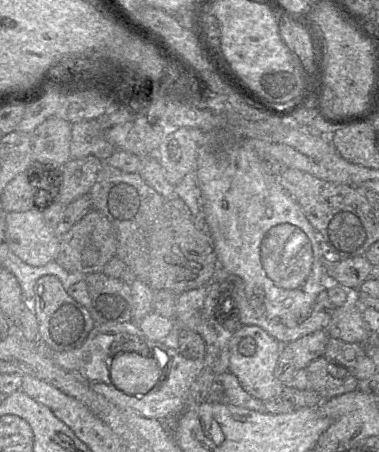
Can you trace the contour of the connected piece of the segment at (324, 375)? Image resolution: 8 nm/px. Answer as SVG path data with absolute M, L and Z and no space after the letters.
M325 356L310 362L306 369L311 389L323 400L353 392L360 382L346 367Z

